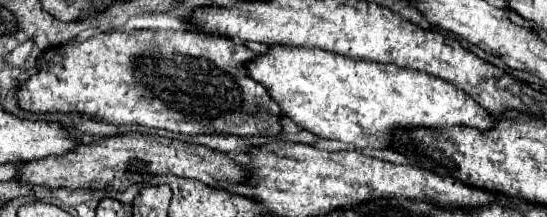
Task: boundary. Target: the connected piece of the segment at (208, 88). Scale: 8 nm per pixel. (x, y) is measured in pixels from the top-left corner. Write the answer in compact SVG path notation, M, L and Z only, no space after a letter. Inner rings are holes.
M108 31L108 33L98 33L92 35L86 41L70 41L60 47L60 61L54 61L54 51L46 51L40 59L40 71L32 75L28 81L24 81L18 89L18 101L20 107L32 113L88 113L98 119L104 119L114 125L142 125L142 127L152 127L152 129L166 129L172 133L180 135L210 135L210 133L228 133L228 135L240 135L240 137L252 137L252 135L264 135L264 137L278 137L282 131L280 117L284 115L280 105L268 97L268 91L254 81L246 65L256 57L244 43L234 41L224 35L216 33L202 33L202 31Z

